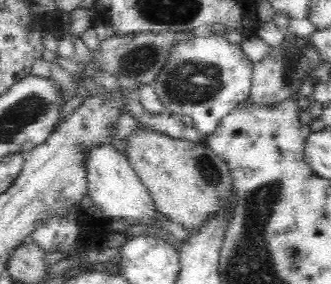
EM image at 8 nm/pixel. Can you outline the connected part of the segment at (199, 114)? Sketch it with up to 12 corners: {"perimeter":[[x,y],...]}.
{"perimeter":[[221,34],[179,44],[153,80],[203,136],[248,100],[253,63]]}

